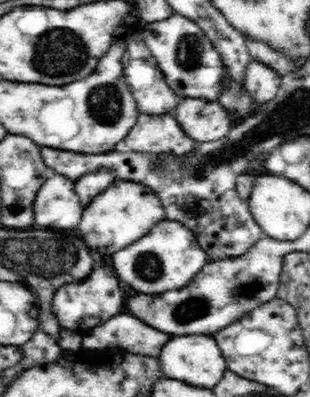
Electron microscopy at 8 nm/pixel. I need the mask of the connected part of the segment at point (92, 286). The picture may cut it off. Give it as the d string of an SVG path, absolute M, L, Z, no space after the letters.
M100 265L94 267L94 271L80 283L65 283L58 287L53 293L52 312L61 328L84 333L118 315L122 305L124 293L116 272L110 265Z

